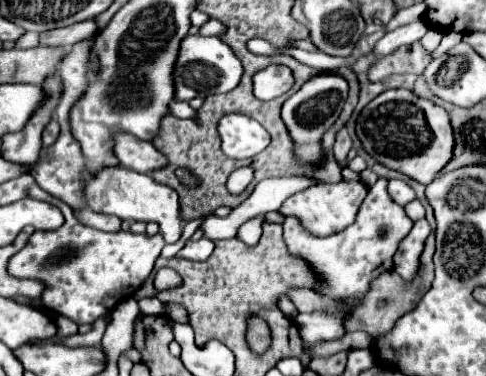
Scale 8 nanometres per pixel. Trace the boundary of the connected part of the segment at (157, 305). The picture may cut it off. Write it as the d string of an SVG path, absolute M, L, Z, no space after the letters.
M143 297L141 301L139 301L139 309L143 311L143 313L161 313L161 309L163 309L163 303L157 299L157 297Z

